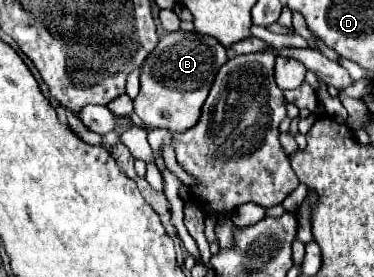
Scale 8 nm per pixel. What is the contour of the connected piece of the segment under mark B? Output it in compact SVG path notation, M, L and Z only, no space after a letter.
M168 33L146 57L140 77L140 93L134 99L134 111L146 129L188 131L200 119L200 109L208 97L218 69L228 61L226 47L214 37L196 33Z

